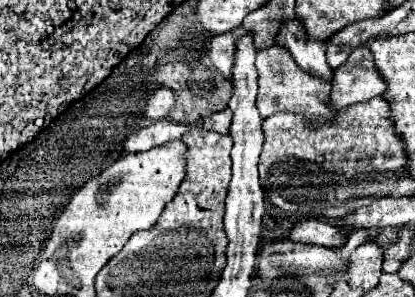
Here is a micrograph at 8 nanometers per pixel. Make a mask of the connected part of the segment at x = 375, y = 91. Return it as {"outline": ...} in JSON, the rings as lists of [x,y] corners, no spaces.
{"outline":[[[355,47],[349,59],[335,69],[329,107],[343,109],[359,101],[369,101],[383,95],[385,81],[373,65],[373,55],[369,47]]]}

